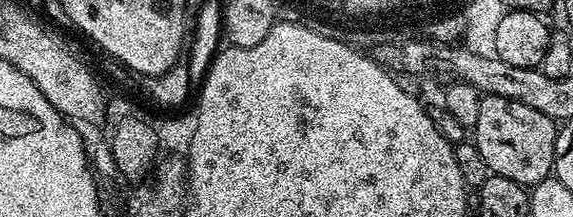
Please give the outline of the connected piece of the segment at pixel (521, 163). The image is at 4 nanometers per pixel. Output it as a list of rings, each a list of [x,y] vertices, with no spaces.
[[[485,95],[481,98],[474,128],[476,151],[491,174],[510,177],[510,181],[531,189],[553,174],[557,130],[553,119],[538,113],[538,109],[530,109],[530,105],[522,105],[522,101]]]

